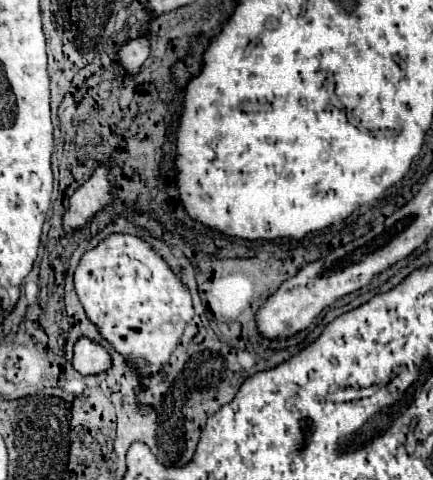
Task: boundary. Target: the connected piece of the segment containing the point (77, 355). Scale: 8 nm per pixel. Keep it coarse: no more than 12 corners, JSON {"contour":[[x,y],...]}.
{"contour":[[78,339],[74,369],[98,375],[110,367],[106,349]]}

